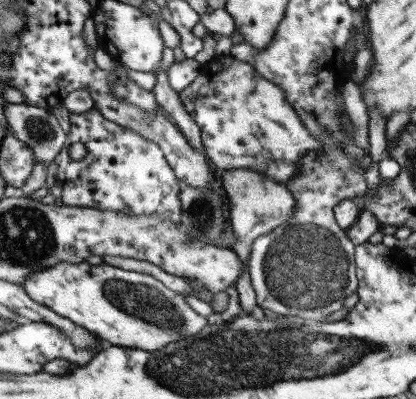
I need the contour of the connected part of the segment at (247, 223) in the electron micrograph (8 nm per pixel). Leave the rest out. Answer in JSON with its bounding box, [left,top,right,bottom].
[218,168,296,315]

